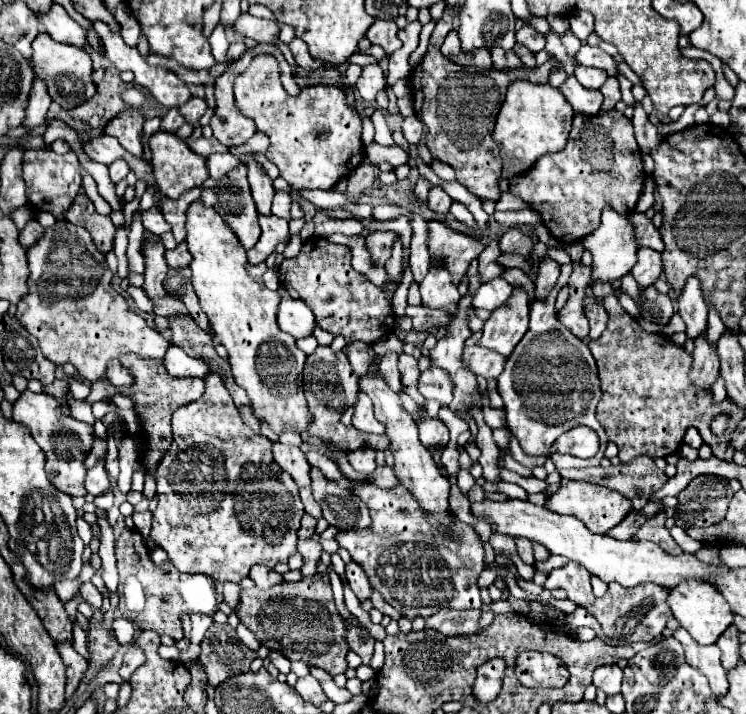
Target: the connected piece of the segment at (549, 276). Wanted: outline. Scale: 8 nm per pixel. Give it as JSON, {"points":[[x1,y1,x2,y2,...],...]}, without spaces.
{"points":[[549,258,541,260,539,272,535,278,535,298,539,298,539,300,545,298,551,292,551,288,555,286,557,278,559,278,559,264]]}

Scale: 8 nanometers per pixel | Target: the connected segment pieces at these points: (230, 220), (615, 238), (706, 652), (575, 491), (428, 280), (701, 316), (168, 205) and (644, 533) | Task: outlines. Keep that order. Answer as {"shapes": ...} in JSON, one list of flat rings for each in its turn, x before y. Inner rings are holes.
{"shapes":[[[239,162,233,170,229,170,225,180,217,180,215,194,217,202,213,204,213,208,235,232,241,246,245,250,255,246,255,242,259,240,259,222,257,208,247,182,247,166]],[[603,208,601,226,595,232,591,232,587,238,583,238,581,244,593,256,589,286,593,286,597,280,599,282,621,280,625,274,631,272,631,268,633,268,633,264,637,260,635,258,635,254,637,254,637,242,635,242,635,236,633,236,633,226,629,224,627,216,617,214,613,208]],[[685,628,675,630,673,636,681,642,681,646,685,650,687,664,695,666,709,680,709,686,711,686,711,690,715,692,717,698,725,696,727,690,729,690,729,682,727,682,725,670,723,670,721,660,719,660,721,658,719,648,715,644,713,646,701,646,701,644,697,644]],[[563,482,563,486,547,500,547,508,557,512,557,514,575,516,591,532,605,534,607,530,617,526,631,512,631,500,627,500,627,496,623,496,623,494,611,490,611,488,603,488,599,484,591,484,591,482]],[[431,266,429,274,421,282,423,306,451,314,455,312,455,304,459,304,459,298,461,294,451,282,451,274,443,266]],[[697,278,687,280,683,294,679,298,679,304,677,304,677,312,687,326,685,336,689,340,695,340,707,330,707,306,705,306,703,292]],[[193,188,189,192,185,192,179,200,169,200,169,198,163,198,163,216,165,220,173,226,173,236,177,240,177,244,181,244,187,236,187,230,185,230,185,222,187,222,187,208,191,206,191,202,197,202,201,196,201,188]],[[655,516,655,518,649,518,639,530,637,534,633,536,635,540,653,540,655,544,659,544,667,554,681,554,681,548,679,544,671,538,669,530,665,528,665,516]]]}

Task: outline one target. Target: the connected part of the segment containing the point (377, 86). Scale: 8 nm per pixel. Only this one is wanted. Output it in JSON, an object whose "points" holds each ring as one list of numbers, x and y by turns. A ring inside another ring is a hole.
{"points":[[379,64,365,66,359,80,357,80,357,84,355,84,355,88,359,90,359,94,365,102,375,102,377,92,387,88,387,80,385,80,385,74,379,68]]}

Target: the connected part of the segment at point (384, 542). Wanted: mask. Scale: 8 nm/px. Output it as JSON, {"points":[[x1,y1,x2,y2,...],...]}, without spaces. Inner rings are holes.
{"points":[[365,482,361,486,355,486,353,494,367,504,373,524,371,528,361,532,339,532,335,540,351,554,353,562,365,570,371,586,383,596,385,602,389,602,395,610,405,612,401,616,409,620,417,616,429,618,439,608,481,608,477,578,485,568,485,552,471,526,455,518,453,526,459,542,441,538,441,532,427,524,427,516,421,510,419,502,401,484,391,490,383,490,371,482],[391,548,397,550,393,552]]}

